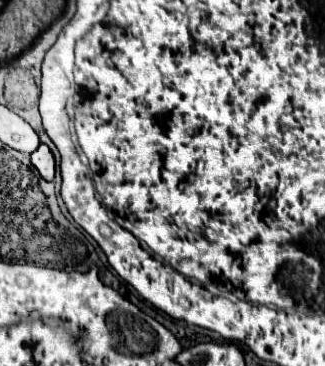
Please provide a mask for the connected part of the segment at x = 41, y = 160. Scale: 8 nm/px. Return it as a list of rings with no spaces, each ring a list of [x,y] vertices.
[[[39,145],[33,153],[31,153],[31,165],[39,171],[39,175],[45,181],[51,181],[55,175],[55,161],[53,161],[53,153],[49,151],[47,145]]]

